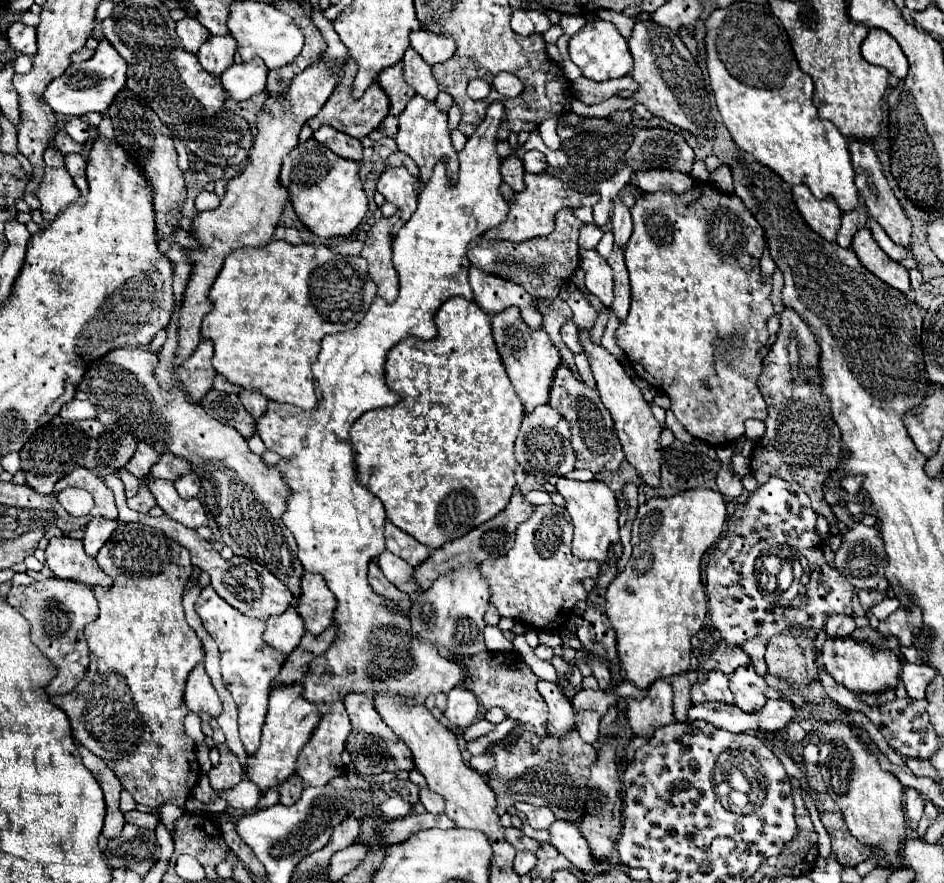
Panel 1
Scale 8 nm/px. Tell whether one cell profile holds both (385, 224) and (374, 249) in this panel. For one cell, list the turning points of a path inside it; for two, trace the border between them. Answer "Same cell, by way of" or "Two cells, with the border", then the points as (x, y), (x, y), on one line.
Same cell, by way of (385, 237)

